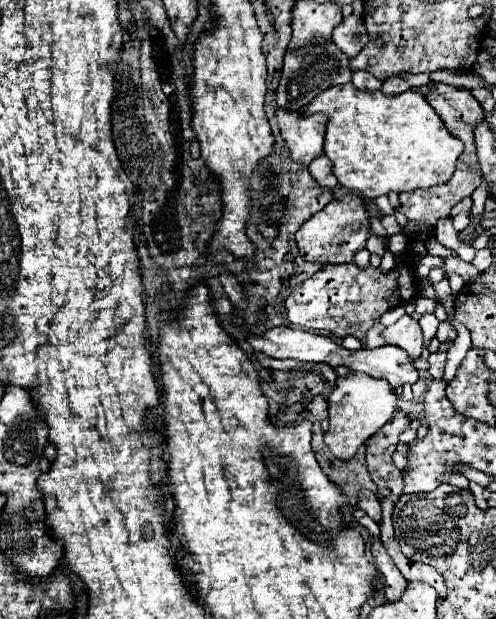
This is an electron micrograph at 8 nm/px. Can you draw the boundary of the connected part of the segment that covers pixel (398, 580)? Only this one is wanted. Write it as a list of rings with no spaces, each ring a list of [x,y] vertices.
[[[371,535],[371,551],[373,551],[373,557],[375,557],[375,565],[383,577],[383,593],[385,593],[385,599],[387,601],[393,601],[393,599],[399,599],[401,593],[405,591],[407,587],[407,581],[405,577],[397,571],[393,559],[389,559],[383,543]]]

